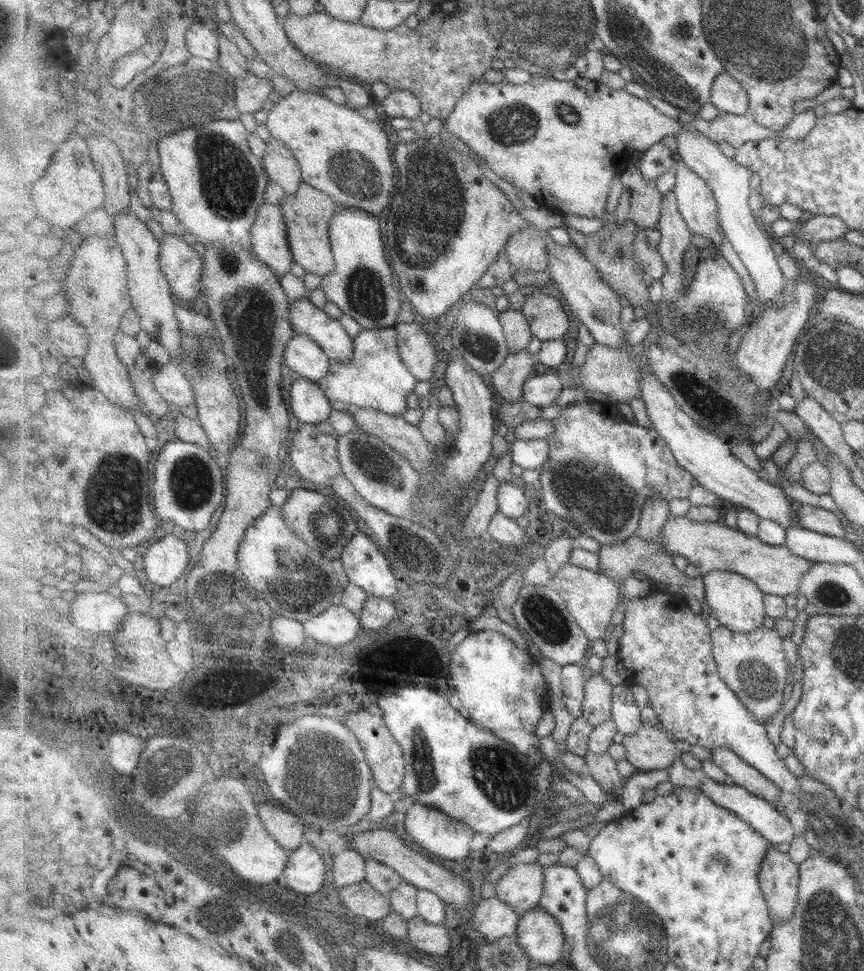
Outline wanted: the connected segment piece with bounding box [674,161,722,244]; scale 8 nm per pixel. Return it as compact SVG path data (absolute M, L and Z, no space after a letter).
M683 161L677 163L676 175L675 198L688 227L695 236L707 238L713 244L721 242L719 208L710 186Z

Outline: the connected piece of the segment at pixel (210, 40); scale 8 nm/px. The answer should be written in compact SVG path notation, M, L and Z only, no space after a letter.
M203 19L190 26L186 32L187 50L192 56L219 61L219 35L203 25Z

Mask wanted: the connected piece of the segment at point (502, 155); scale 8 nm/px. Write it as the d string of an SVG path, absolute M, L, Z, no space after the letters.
M534 76L527 84L489 84L479 81L466 92L457 108L445 120L448 130L472 149L499 178L516 190L533 195L539 206L561 210L563 214L601 218L607 212L607 198L611 185L626 170L635 152L642 153L665 136L677 136L683 128L691 127L715 142L727 142L738 149L745 143L772 138L776 134L757 124L749 115L737 116L720 113L713 121L691 117L689 126L680 120L663 116L655 106L644 98L631 96L627 90L612 90L599 80L577 77L569 82Z

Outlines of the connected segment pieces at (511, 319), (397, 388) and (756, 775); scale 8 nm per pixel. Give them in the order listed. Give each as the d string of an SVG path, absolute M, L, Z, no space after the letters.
M507 308L500 312L500 321L511 353L527 348L533 340L530 324L521 310Z
M363 329L354 338L354 355L349 360L329 359L329 372L318 385L326 392L334 410L350 412L352 408L373 408L391 416L402 415L407 410L407 398L420 378L405 366L394 329Z
M716 748L712 758L729 776L730 782L746 788L772 805L781 798L782 790L759 769L751 766L729 748Z

